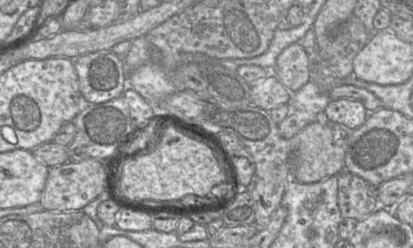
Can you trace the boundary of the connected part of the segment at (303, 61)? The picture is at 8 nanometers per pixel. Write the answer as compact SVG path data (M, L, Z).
M300 43L289 45L279 54L275 75L289 91L297 91L311 79L308 54Z

